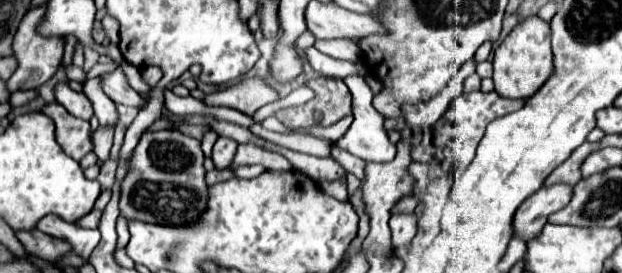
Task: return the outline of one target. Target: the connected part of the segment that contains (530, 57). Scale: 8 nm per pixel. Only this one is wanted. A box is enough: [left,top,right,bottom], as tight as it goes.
[494,17,552,99]

